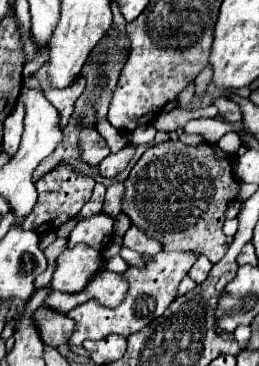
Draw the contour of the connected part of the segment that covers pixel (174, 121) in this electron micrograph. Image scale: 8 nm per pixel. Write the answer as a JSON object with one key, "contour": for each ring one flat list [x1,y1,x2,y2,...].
{"contour":[[214,105,191,111,178,107,169,113,160,112,155,118,153,125,157,130,170,132,178,129,179,127,184,127,188,120,198,119,201,117,212,118,216,117,218,114,219,111]]}

